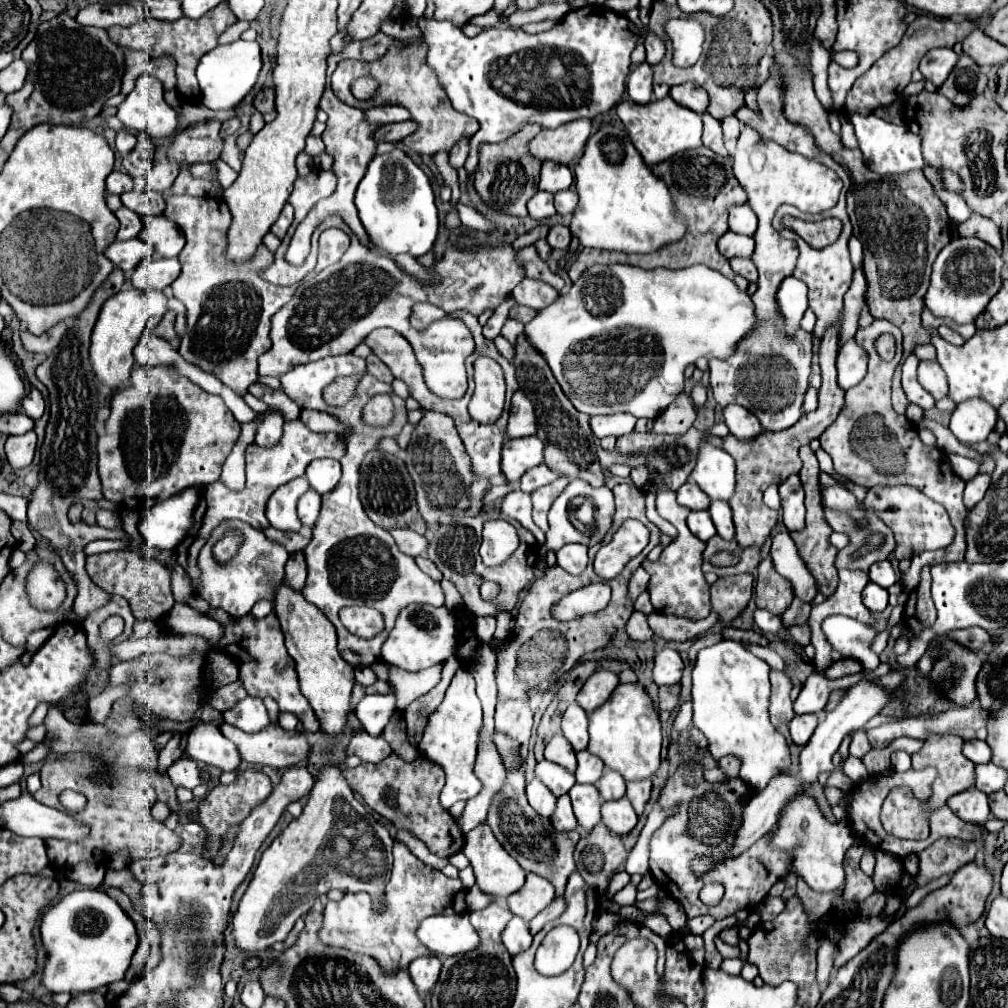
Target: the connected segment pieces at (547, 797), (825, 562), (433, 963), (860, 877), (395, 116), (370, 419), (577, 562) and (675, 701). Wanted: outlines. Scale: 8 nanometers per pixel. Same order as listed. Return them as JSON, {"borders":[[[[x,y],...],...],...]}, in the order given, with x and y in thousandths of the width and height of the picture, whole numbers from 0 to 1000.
{"borders":[[[[533,771],[523,779],[523,793],[525,799],[539,811],[547,811],[547,807],[551,805],[551,789]]],[[[799,441],[797,445],[793,445],[793,453],[797,457],[797,465],[793,467],[793,473],[795,473],[795,479],[797,479],[797,485],[799,485],[799,525],[791,527],[791,529],[785,529],[785,535],[789,537],[791,545],[793,545],[793,551],[795,555],[799,557],[801,564],[805,566],[805,570],[809,572],[811,576],[811,582],[813,586],[822,592],[826,590],[828,582],[830,582],[830,564],[826,561],[828,553],[830,553],[830,545],[822,541],[822,531],[824,531],[824,523],[820,521],[818,517],[818,511],[816,511],[816,501],[814,501],[814,487],[813,487],[813,461],[811,461],[811,453],[809,449],[805,447],[803,441]]],[[[434,947],[414,949],[406,957],[406,967],[408,967],[416,985],[424,985],[430,981],[430,977],[434,975],[436,963],[438,963],[438,953]]],[[[848,836],[838,848],[836,859],[839,866],[839,878],[836,891],[841,895],[854,896],[868,885],[865,872],[853,861],[857,843],[855,836]]],[[[386,104],[386,106],[370,106],[364,108],[366,120],[374,120],[374,122],[394,122],[394,120],[404,120],[406,118],[406,110],[400,108],[400,104]]],[[[372,392],[360,406],[360,420],[366,424],[374,424],[380,426],[384,422],[388,422],[392,414],[392,402],[388,398],[388,394],[384,392]]],[[[561,541],[553,547],[553,561],[566,570],[576,570],[582,563],[582,543],[580,541]]],[[[668,680],[664,682],[664,688],[662,688],[662,682],[656,682],[654,684],[654,703],[656,705],[668,705],[672,699],[674,699],[674,680]]]]}

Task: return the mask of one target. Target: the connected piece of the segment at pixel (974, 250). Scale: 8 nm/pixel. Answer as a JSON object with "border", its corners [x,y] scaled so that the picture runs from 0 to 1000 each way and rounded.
{"border":[[[949,235],[939,245],[936,245],[936,249],[928,257],[924,285],[918,293],[918,303],[930,314],[943,314],[949,320],[967,318],[967,314],[993,287],[993,265],[995,257],[983,243],[967,235]]]}

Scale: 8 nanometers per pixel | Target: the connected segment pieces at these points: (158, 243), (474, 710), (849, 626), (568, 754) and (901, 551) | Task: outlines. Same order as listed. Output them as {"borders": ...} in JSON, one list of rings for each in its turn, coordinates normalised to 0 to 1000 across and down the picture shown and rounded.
{"borders":[[[[162,213],[142,215],[142,229],[138,235],[148,241],[158,255],[176,255],[178,249],[184,245],[180,227]]],[[[457,662],[443,684],[439,697],[426,709],[426,717],[416,737],[416,745],[428,755],[436,757],[441,765],[441,781],[438,785],[438,799],[441,803],[453,795],[465,795],[477,785],[477,775],[469,765],[477,717],[477,697],[471,688],[471,674],[461,662]]],[[[820,612],[816,616],[816,626],[828,646],[836,648],[838,652],[852,654],[858,666],[864,666],[873,660],[872,652],[864,646],[864,634],[870,628],[868,624],[844,612]]],[[[553,727],[541,741],[541,753],[559,759],[564,765],[570,765],[572,761],[572,753],[570,753],[570,745],[566,743],[566,737],[559,731],[559,727]]],[[[870,481],[870,483],[864,483],[860,493],[858,493],[858,501],[868,505],[868,509],[888,529],[888,535],[890,535],[888,551],[890,551],[890,555],[898,555],[898,553],[904,555],[906,551],[910,551],[914,547],[939,543],[947,533],[947,525],[941,517],[939,507],[936,505],[936,501],[924,497],[922,493],[918,493],[908,483],[900,483],[900,481],[882,481],[882,483]]]]}

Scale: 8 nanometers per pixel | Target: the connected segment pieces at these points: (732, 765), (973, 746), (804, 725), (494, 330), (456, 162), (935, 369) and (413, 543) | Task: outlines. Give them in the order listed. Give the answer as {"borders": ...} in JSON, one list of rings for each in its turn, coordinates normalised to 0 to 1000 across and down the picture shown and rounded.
{"borders":[[[[717,751],[717,753],[713,753],[713,759],[715,759],[715,763],[719,763],[723,767],[723,773],[731,771],[731,767],[733,767],[733,753],[731,751]]],[[[965,733],[965,735],[957,735],[955,739],[955,747],[959,753],[963,753],[965,757],[981,757],[983,755],[983,743],[977,735]]],[[[791,709],[791,711],[787,711],[783,721],[785,721],[787,737],[799,739],[811,721],[811,709]]],[[[504,295],[495,305],[490,308],[490,312],[479,323],[479,332],[489,338],[497,330],[497,326],[505,313],[507,305],[511,303],[511,298]]],[[[457,138],[447,150],[445,150],[445,162],[449,168],[455,168],[461,164],[461,158],[463,158],[463,150],[465,150],[465,138]]],[[[914,358],[912,360],[912,380],[918,384],[929,398],[940,391],[939,372],[932,364],[930,358]]],[[[390,525],[390,527],[386,527],[386,529],[390,531],[392,539],[396,541],[396,545],[398,545],[402,551],[408,551],[408,553],[422,551],[426,537],[424,537],[420,531],[412,529],[412,527],[408,527],[408,525]]]]}

